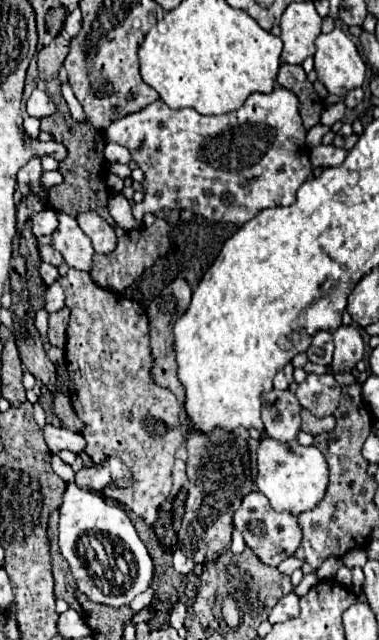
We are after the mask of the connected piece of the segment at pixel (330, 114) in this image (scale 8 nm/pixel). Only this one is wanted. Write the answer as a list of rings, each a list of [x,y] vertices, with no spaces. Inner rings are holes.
[[[337,101],[337,103],[329,105],[329,107],[325,109],[325,113],[321,115],[321,123],[323,123],[323,125],[327,125],[327,127],[331,127],[335,121],[343,119],[345,109],[347,109],[347,107],[345,107],[345,103],[343,103],[343,101]]]

